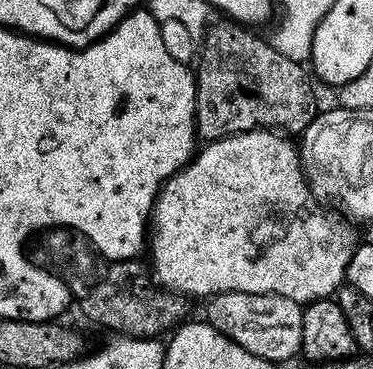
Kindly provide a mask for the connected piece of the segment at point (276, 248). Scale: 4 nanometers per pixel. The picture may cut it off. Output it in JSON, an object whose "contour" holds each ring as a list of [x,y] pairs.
{"contour":[[[256,128],[253,132],[243,132],[242,134],[234,134],[233,136],[227,136],[221,140],[213,140],[205,143],[203,147],[199,149],[193,155],[192,159],[188,161],[184,167],[180,168],[170,179],[164,182],[163,188],[161,188],[159,194],[156,196],[156,204],[152,207],[152,215],[150,217],[150,252],[152,248],[152,276],[151,279],[155,281],[159,287],[166,288],[170,292],[179,292],[181,297],[193,298],[192,296],[204,296],[203,298],[211,298],[218,295],[220,292],[245,292],[246,294],[278,294],[282,298],[290,298],[295,304],[301,306],[312,303],[313,300],[326,300],[329,299],[345,283],[345,276],[347,274],[347,264],[351,260],[354,249],[354,241],[352,242],[352,232],[335,216],[332,212],[323,212],[321,205],[314,199],[311,187],[301,169],[300,166],[300,154],[295,143],[292,144],[287,135],[281,134],[276,130],[269,130],[266,128]]]}

